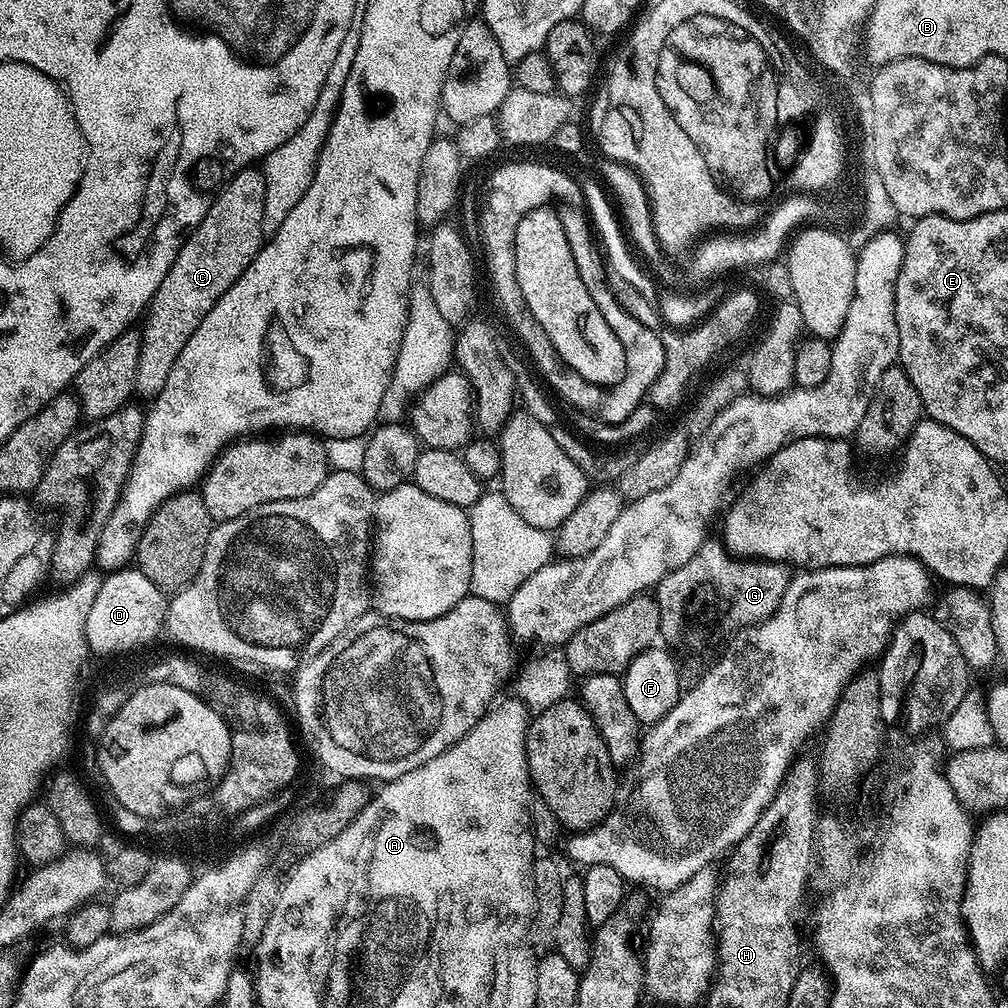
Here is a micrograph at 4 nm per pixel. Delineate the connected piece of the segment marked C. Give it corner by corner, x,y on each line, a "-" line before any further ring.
259,167
241,168
219,189
212,205
206,210
206,218
184,238
166,278
158,286
151,304
146,309
146,321
142,327
142,354
138,360
135,395
154,398
166,386
182,346
198,330
202,318
210,314
212,307
242,278
242,274
254,262
266,243
262,214
266,206
266,178

